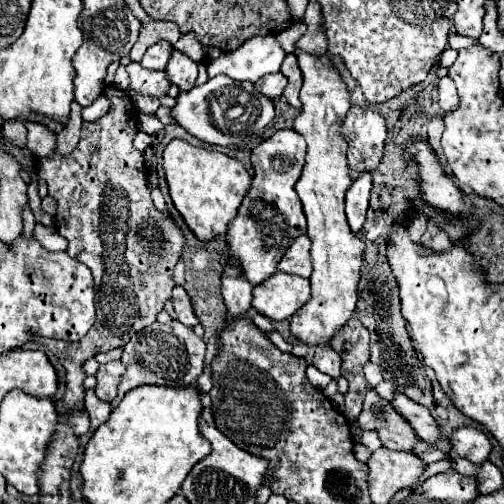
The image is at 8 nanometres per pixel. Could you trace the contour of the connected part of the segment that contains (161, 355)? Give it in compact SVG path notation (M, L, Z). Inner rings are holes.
M172 319L166 325L156 321L150 327L138 331L124 345L122 363L126 365L126 373L122 375L118 395L110 401L110 407L116 407L120 399L138 385L192 385L204 369L204 351L206 343L196 337L192 327L178 323L178 319Z

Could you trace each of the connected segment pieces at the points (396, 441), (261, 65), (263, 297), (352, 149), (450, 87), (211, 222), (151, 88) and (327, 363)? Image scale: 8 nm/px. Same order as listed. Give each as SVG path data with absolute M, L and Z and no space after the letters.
M374 389L366 393L358 425L364 431L376 431L382 445L388 449L412 451L418 435L412 425L394 409L394 405L382 399Z
M254 35L248 41L244 41L236 51L222 53L218 59L208 61L206 71L208 77L224 73L236 81L256 83L256 79L260 79L262 75L280 71L284 55L286 51L278 45L274 35Z
M276 273L254 287L252 307L272 321L290 319L312 297L310 281L304 277Z
M352 105L342 125L348 143L348 167L356 173L372 173L384 151L386 121L380 113Z
M448 75L442 77L440 83L438 83L438 99L440 99L440 105L446 111L454 111L458 107L458 103L460 103L460 97L456 93L456 85Z
M172 139L164 149L162 161L174 207L182 213L194 235L200 241L224 235L228 223L236 217L244 195L252 187L252 175L244 165L226 153L194 147L184 139Z
M130 63L126 69L130 73L130 89L142 95L160 97L160 95L166 95L168 89L172 87L172 81L166 71L144 69L140 63Z
M320 347L320 351L316 351L316 355L314 355L314 365L316 365L322 373L330 375L332 379L338 379L338 377L342 375L342 373L340 373L340 369L342 369L342 359L340 359L340 355L336 355L336 351L332 351L332 349Z

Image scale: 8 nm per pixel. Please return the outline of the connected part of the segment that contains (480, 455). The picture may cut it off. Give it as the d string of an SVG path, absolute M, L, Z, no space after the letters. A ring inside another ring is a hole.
M460 427L452 433L450 437L452 447L456 449L456 453L472 463L484 463L488 461L490 453L492 453L492 443L486 437L486 433L482 433L476 427Z

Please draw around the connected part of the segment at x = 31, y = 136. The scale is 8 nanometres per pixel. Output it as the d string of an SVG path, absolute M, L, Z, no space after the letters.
M18 119L26 125L28 129L28 149L36 155L36 157L44 157L44 155L52 155L52 149L56 145L56 133L50 131L48 127L28 121L28 119Z

